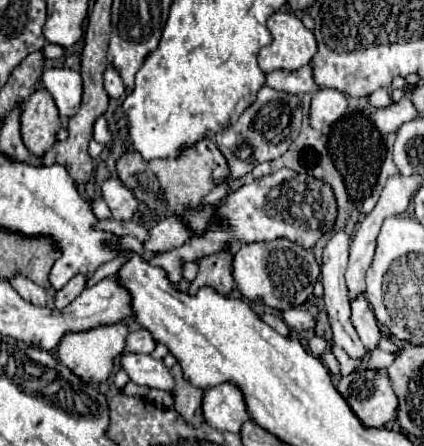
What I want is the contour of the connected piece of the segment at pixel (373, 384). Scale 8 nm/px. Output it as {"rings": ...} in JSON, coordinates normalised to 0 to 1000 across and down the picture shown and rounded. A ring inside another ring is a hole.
{"rings":[[[873,830],[830,834],[792,861],[792,874],[816,892],[821,910],[863,960],[901,960],[934,937],[939,897],[915,843]]]}

